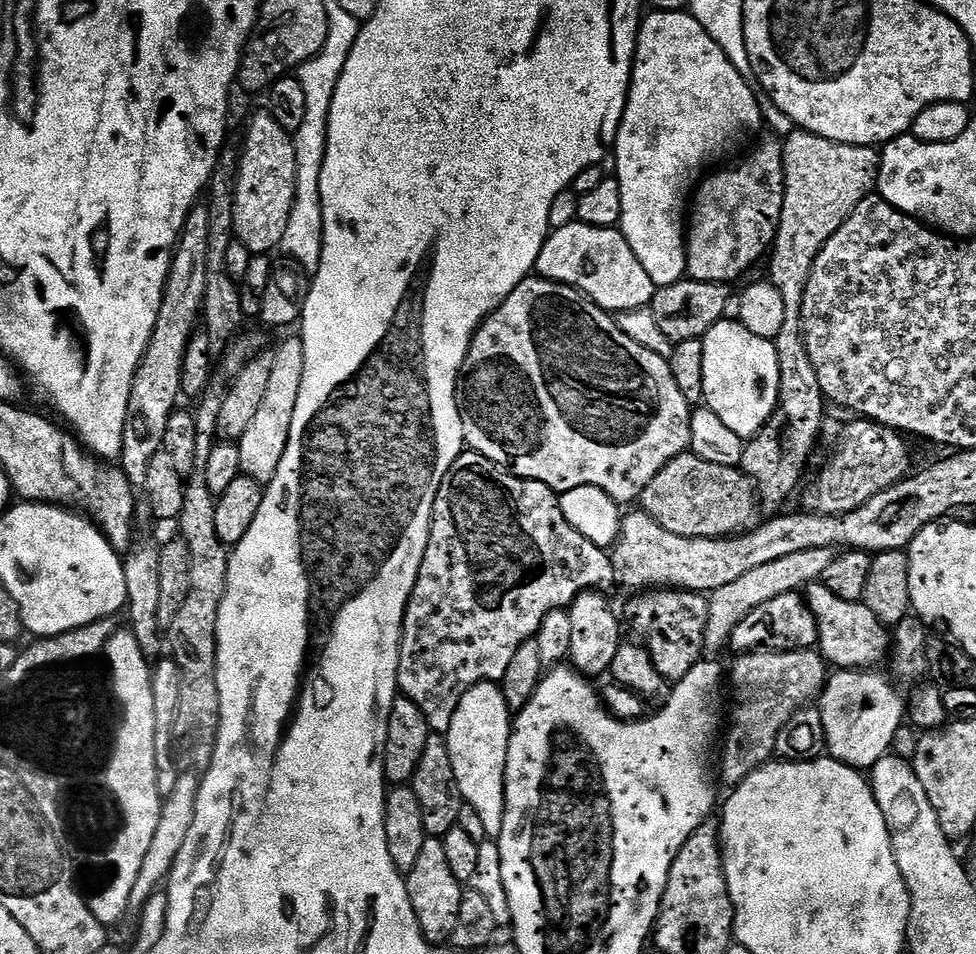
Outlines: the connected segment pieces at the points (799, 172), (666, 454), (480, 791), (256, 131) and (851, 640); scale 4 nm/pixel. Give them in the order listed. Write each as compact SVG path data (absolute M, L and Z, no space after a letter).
M792 130L782 140L784 146L784 201L782 218L776 231L776 243L770 249L770 283L782 294L786 322L776 339L780 397L774 414L757 436L744 445L739 469L754 482L761 505L776 514L792 496L808 468L808 459L816 448L820 427L824 424L826 401L818 386L818 370L810 362L802 326L802 302L806 282L818 254L830 238L850 218L850 214L877 187L880 179L880 152L862 144L843 144L822 138L813 132Z
M539 274L527 276L518 286L514 286L514 290L510 290L508 297L480 323L480 328L472 335L468 353L462 362L460 381L456 383L456 401L464 427L464 442L471 451L490 458L490 462L513 472L518 478L542 482L557 494L569 492L578 486L594 486L621 506L627 506L631 500L632 503L639 501L650 478L654 478L654 474L658 474L666 462L689 451L692 442L690 422L693 409L688 400L682 398L678 382L674 382L671 363L665 357L654 354L654 350L646 350L646 346L633 342L616 324L613 313L598 307L586 293Z
M489 682L466 690L458 702L458 710L454 710L454 718L446 734L461 801L478 810L478 818L482 818L482 827L486 829L488 838L499 838L502 834L502 818L506 814L504 775L513 723L513 713L508 711L499 683Z
M263 110L248 124L244 132L244 149L238 152L238 167L234 185L234 233L235 239L245 244L254 254L272 254L279 249L282 234L286 234L286 222L290 222L290 210L296 197L296 159L292 136Z
M819 582L808 585L806 599L818 626L818 651L829 665L840 670L872 670L880 666L876 664L883 662L887 652L889 655L889 629L863 602L855 604L837 598Z

